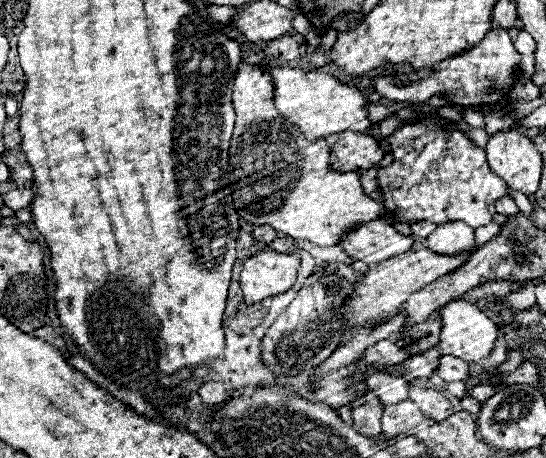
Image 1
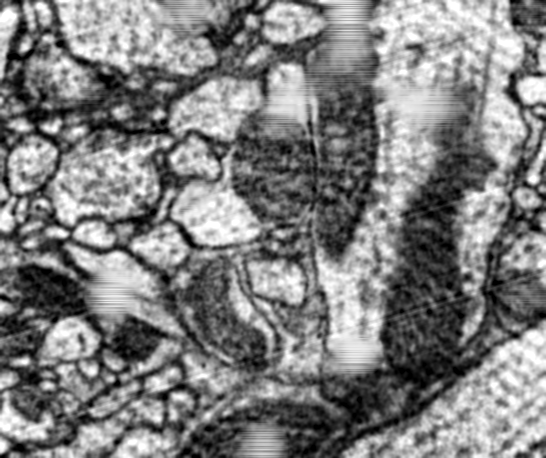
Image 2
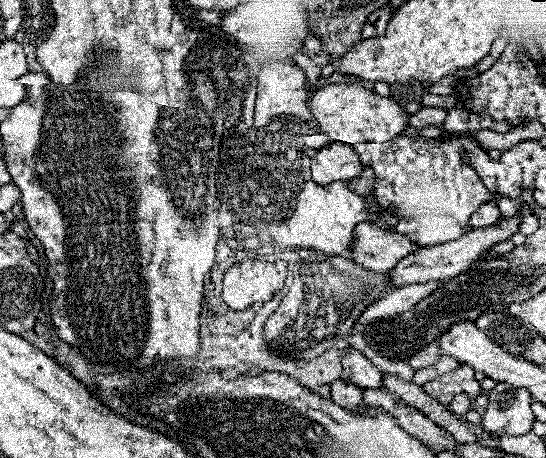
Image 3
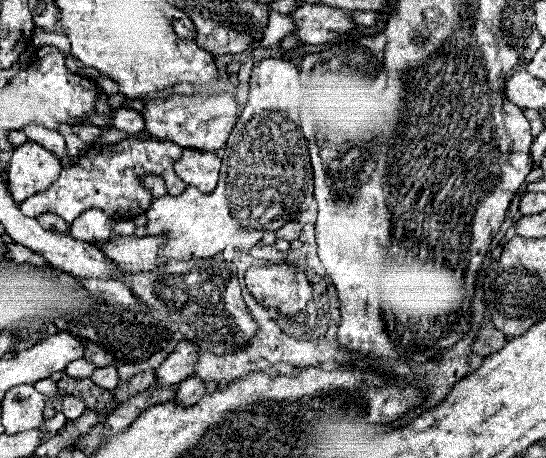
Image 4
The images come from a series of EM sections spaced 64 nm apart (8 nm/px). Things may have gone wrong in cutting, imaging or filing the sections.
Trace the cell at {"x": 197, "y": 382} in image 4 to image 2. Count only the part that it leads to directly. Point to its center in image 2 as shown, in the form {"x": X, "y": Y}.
{"x": 181, "y": 402}

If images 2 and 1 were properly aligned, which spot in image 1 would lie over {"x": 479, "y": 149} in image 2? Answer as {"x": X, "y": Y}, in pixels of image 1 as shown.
{"x": 66, "y": 149}

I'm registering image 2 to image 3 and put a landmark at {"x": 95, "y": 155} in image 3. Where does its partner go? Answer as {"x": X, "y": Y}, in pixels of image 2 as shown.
{"x": 435, "y": 157}

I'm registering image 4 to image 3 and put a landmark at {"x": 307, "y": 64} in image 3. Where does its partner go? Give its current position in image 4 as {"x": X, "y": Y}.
{"x": 253, "y": 62}

